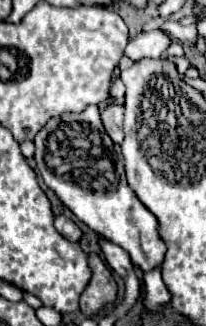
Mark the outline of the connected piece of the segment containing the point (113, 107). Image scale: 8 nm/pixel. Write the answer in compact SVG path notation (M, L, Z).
M107 101L103 105L101 119L107 135L113 139L115 145L119 145L123 141L123 105L117 101Z

